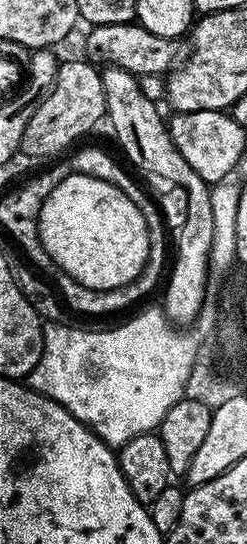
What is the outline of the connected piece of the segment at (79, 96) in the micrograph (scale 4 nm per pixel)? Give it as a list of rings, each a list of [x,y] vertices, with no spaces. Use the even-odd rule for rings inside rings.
[[[87,58],[61,62],[56,69],[56,80],[47,92],[31,108],[28,124],[22,133],[20,151],[32,159],[48,159],[64,151],[75,139],[92,131],[105,118],[106,95],[103,93],[101,72]]]

